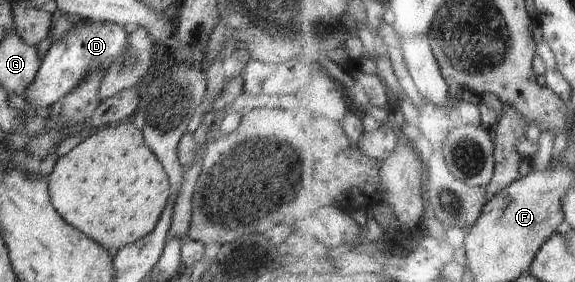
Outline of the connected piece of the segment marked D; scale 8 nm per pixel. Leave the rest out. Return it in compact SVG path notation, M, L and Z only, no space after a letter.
M86 21L69 31L61 41L53 42L38 68L37 76L25 89L23 97L28 107L21 112L29 117L43 114L54 102L71 92L94 68L107 70L127 50L128 29L105 21Z

